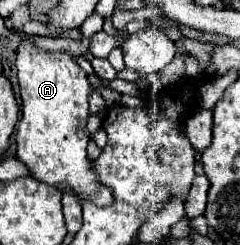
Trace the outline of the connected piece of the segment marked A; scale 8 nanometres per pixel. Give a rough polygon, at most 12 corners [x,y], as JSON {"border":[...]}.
{"border":[[26,37],[16,157],[36,181],[110,205],[86,157],[86,73]]}

